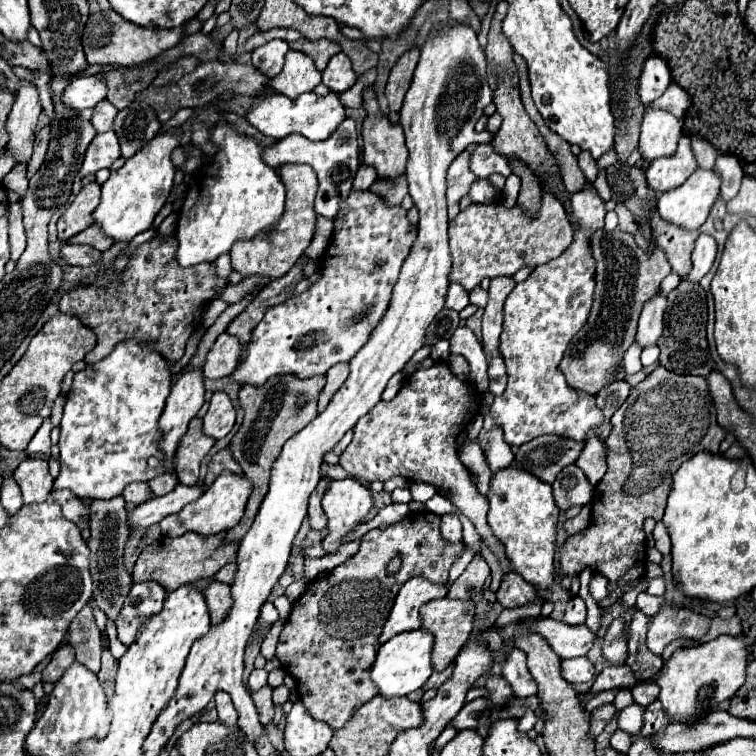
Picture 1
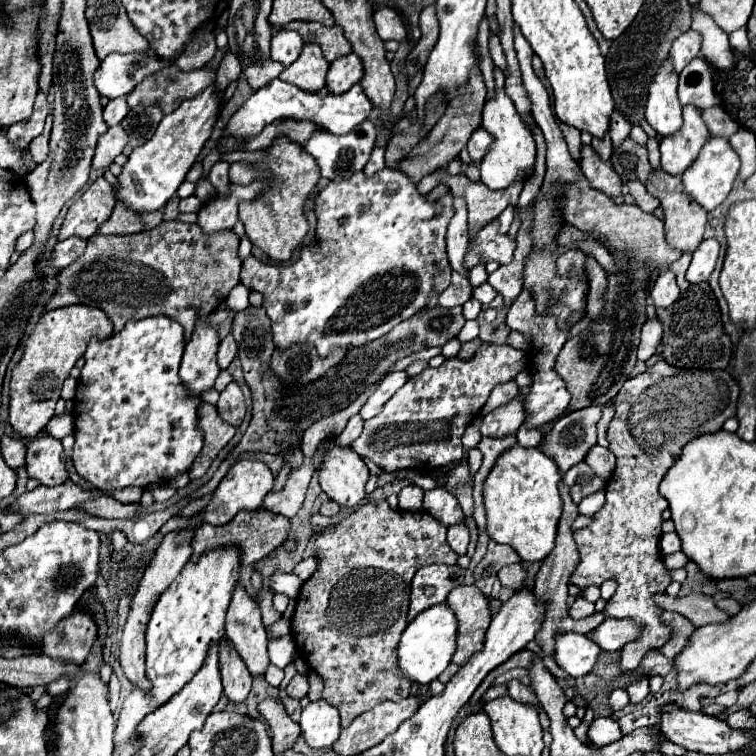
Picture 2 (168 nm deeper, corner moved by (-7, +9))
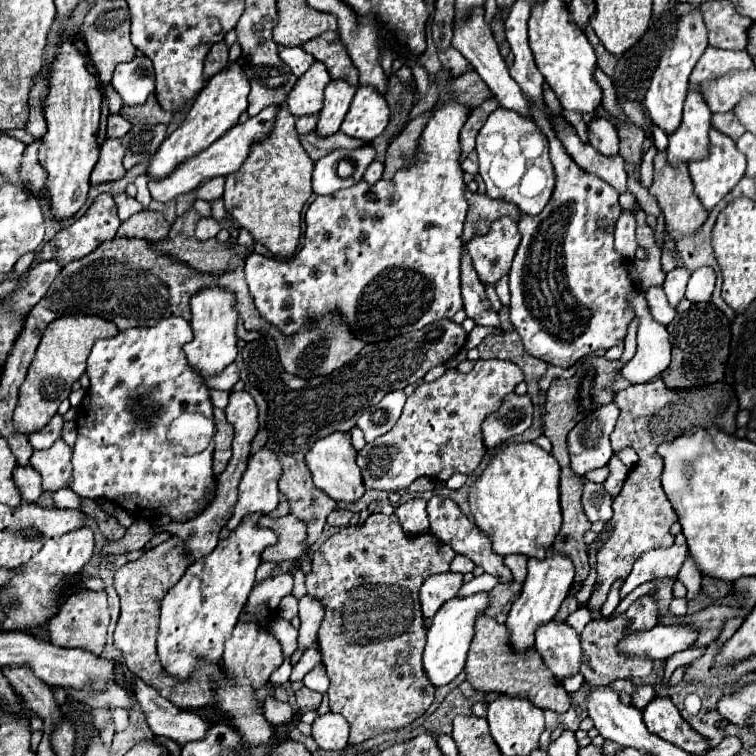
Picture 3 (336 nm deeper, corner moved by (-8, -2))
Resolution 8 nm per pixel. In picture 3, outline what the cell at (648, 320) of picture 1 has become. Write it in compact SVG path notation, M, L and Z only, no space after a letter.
M674 268L672 272L666 274L666 282L664 282L664 292L670 300L670 306L676 306L682 298L684 298L684 292L686 292L686 284L690 280L690 270L686 268Z

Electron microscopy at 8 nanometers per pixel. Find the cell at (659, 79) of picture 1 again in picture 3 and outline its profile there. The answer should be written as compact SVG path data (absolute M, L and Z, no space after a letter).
M708 46L692 70L690 84L692 82L698 84L698 82L704 82L710 78L720 78L720 76L724 76L728 72L736 72L736 70L750 70L752 66L754 66L752 58L748 56L746 50L732 52L732 50Z

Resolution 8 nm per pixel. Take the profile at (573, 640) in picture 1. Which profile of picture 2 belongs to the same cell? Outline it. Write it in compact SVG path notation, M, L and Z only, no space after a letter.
M607 617L593 631L589 631L587 637L591 641L595 641L603 651L619 651L625 643L635 641L639 637L639 633L641 633L641 629L637 625L633 625L633 621Z

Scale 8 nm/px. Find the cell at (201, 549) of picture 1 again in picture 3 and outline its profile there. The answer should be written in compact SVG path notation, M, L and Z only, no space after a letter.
M288 514L282 518L272 518L272 516L262 516L258 520L260 526L272 528L274 532L278 532L278 544L274 544L272 548L266 548L266 552L262 552L262 560L264 562L284 562L284 560L300 560L310 546L306 544L306 524L302 520L298 520L296 516Z

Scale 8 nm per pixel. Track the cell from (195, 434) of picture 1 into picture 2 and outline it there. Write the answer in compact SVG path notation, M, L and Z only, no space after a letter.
M201 403L199 405L197 423L199 423L199 429L203 431L203 449L201 449L201 453L197 455L197 459L193 461L193 465L189 469L189 477L191 479L203 477L207 473L211 461L217 457L217 453L235 435L235 427L223 423L221 417L217 415L215 405L209 405L209 403Z

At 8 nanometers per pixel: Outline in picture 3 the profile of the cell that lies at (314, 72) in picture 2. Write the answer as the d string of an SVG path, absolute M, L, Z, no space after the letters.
M314 62L304 76L298 78L294 90L290 92L286 104L292 116L306 116L316 114L322 110L322 94L330 76L320 62Z

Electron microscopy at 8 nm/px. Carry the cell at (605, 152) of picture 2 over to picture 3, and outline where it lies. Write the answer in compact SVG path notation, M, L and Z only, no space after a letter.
M594 118L594 122L590 122L590 128L588 128L588 140L590 144L600 150L602 154L606 156L614 156L618 154L618 134L616 134L616 128L612 126L610 120L606 118Z

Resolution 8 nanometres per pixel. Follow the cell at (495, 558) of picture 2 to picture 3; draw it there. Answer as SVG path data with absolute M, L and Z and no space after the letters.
M520 554L504 556L504 564L512 570L516 582L524 582L526 580L526 574L528 574L526 572L526 562L528 562L528 556L520 556Z

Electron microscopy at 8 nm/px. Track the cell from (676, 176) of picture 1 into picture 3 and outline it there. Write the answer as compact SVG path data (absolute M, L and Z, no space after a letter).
M690 84L686 102L684 102L684 118L678 128L678 132L672 132L668 136L668 162L680 164L680 162L692 162L704 158L708 152L708 130L712 112L702 96L700 84Z

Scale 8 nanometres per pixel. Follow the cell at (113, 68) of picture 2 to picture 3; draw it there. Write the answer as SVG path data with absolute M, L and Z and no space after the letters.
M136 56L134 60L120 64L114 72L112 86L122 96L124 104L136 106L144 104L148 94L154 92L154 68L146 56Z

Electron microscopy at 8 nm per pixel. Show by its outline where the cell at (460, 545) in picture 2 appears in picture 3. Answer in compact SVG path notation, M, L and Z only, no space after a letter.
M456 556L454 560L452 560L452 566L450 566L450 570L452 572L460 572L460 574L466 574L466 572L472 572L474 570L474 562L470 560L470 558L466 558L466 556Z

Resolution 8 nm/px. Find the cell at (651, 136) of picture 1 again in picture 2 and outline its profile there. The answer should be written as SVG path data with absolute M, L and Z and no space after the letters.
M669 61L661 65L653 85L649 87L645 115L647 123L657 131L659 137L671 137L683 125L681 103L677 99L677 75L669 73Z

